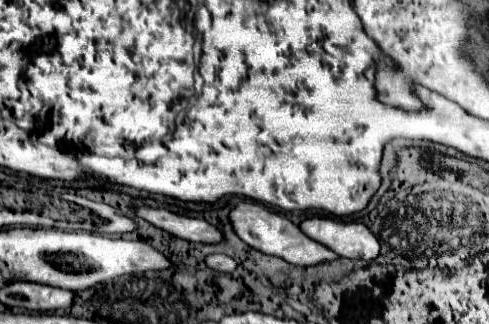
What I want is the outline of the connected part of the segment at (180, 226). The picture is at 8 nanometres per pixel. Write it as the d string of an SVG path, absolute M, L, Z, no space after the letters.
M138 208L138 216L154 224L156 228L162 228L178 238L190 240L190 242L202 242L202 244L218 244L224 240L222 232L200 218L188 218L172 214L164 208Z

